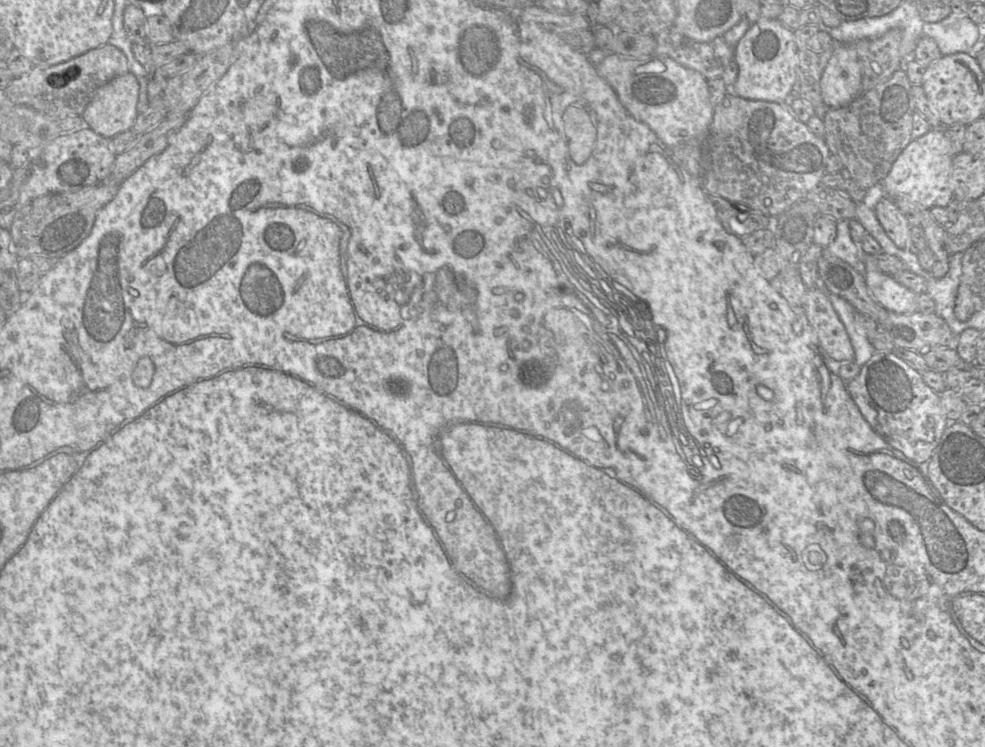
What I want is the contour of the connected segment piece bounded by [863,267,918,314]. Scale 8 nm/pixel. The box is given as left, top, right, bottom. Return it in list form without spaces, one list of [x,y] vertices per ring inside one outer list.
[[[867,270],[864,277],[873,298],[886,310],[903,314],[917,311],[916,294],[898,283],[892,275],[877,270]]]

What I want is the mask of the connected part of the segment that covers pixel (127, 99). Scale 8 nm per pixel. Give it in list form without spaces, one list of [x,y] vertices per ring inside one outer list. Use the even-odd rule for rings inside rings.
[[[134,74],[117,76],[96,90],[81,116],[95,133],[110,139],[132,129],[138,115],[139,94],[140,83]]]

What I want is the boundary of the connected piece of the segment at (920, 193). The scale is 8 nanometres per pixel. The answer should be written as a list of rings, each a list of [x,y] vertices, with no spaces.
[[[942,127],[932,128],[923,136],[912,140],[893,163],[882,182],[885,197],[906,200],[920,211],[929,211],[933,207],[947,208],[955,198],[950,186],[952,158],[952,150]]]

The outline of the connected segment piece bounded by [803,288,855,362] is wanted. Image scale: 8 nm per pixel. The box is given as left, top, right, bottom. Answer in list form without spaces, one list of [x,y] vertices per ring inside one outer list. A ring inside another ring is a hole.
[[[817,288],[807,289],[803,310],[822,349],[831,359],[837,362],[854,360],[849,335],[826,294]]]

